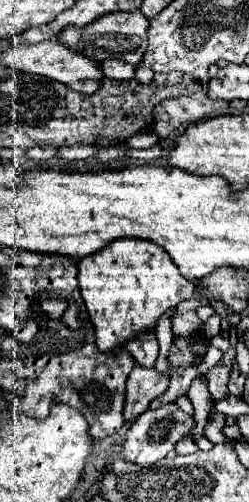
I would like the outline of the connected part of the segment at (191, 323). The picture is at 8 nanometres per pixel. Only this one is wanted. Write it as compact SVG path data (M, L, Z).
M184 312L184 314L172 316L172 332L174 334L190 334L200 328L202 328L202 322L196 316L196 312Z

